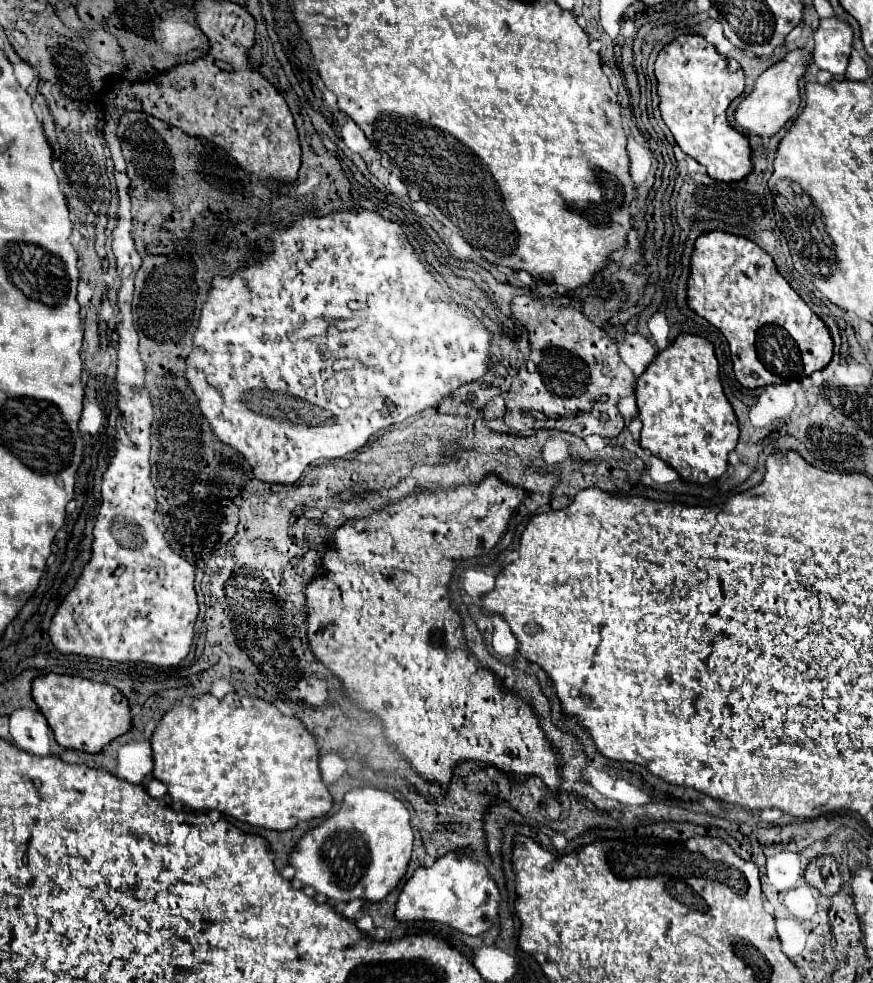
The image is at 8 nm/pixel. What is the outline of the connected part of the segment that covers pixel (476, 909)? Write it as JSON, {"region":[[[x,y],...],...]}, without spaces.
{"region":[[[447,853],[431,867],[419,867],[413,873],[399,895],[395,917],[399,921],[439,921],[465,935],[481,935],[497,921],[499,901],[499,887],[483,863],[465,853]]]}

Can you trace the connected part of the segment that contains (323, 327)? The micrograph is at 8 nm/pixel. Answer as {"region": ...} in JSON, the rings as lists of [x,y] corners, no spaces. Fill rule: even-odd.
{"region":[[[341,211],[341,213],[325,215],[325,217],[311,217],[307,214],[301,217],[299,223],[293,223],[287,231],[275,231],[271,239],[273,239],[275,251],[267,255],[261,263],[251,263],[247,269],[241,269],[231,277],[215,279],[209,291],[209,299],[205,301],[201,310],[195,343],[193,343],[195,347],[193,347],[191,357],[187,359],[189,367],[185,373],[189,385],[199,397],[201,413],[209,419],[211,427],[215,429],[215,435],[223,443],[237,449],[251,463],[253,475],[259,481],[277,483],[277,485],[295,483],[309,463],[317,459],[343,457],[351,451],[361,449],[373,433],[387,429],[395,423],[401,423],[407,417],[417,415],[427,407],[437,405],[453,389],[481,377],[489,369],[487,357],[489,357],[489,347],[491,347],[491,333],[481,325],[479,319],[475,319],[473,313],[459,307],[451,299],[449,291],[439,281],[435,281],[427,265],[417,259],[401,225],[383,219],[381,215],[373,211],[359,211],[359,213]],[[309,319],[311,319],[311,339],[293,341],[291,333],[299,327],[299,323],[309,321]],[[285,361],[301,361],[303,369],[283,369]]]}

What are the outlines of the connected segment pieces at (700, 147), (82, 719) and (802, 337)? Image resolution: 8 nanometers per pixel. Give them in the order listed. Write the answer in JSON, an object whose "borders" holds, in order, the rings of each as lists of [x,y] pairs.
{"borders":[[[[681,35],[661,49],[655,61],[655,77],[661,117],[681,151],[701,163],[707,175],[717,181],[743,181],[753,171],[749,137],[727,121],[727,107],[745,89],[741,65],[719,55],[705,37]]],[[[49,673],[33,681],[33,699],[53,729],[57,743],[65,749],[99,753],[115,737],[125,735],[133,725],[127,697],[107,683]]],[[[711,231],[705,233],[697,239],[695,243],[695,251],[693,251],[693,259],[691,259],[691,279],[689,279],[689,289],[687,289],[687,305],[703,319],[707,319],[711,325],[715,325],[727,339],[729,343],[729,351],[731,351],[731,361],[733,361],[733,369],[735,369],[735,377],[737,381],[747,387],[747,389],[757,389],[757,387],[765,387],[765,385],[777,385],[777,383],[789,383],[793,379],[801,379],[811,375],[813,371],[821,371],[829,365],[831,357],[833,357],[833,339],[831,333],[827,329],[827,325],[807,307],[807,303],[791,289],[791,285],[777,273],[775,263],[771,259],[771,255],[767,255],[761,247],[757,247],[753,241],[745,239],[745,237],[737,237],[737,235],[729,235],[723,231]]]]}

